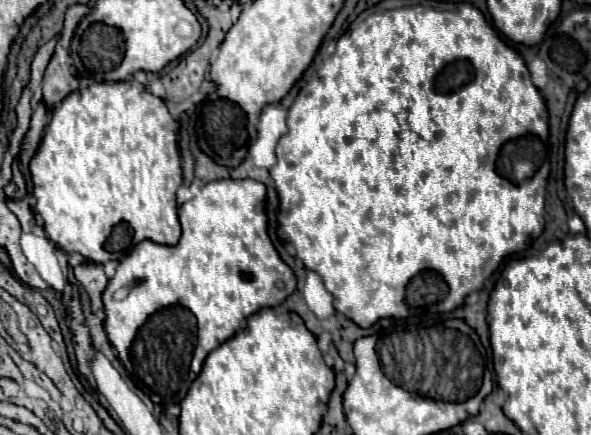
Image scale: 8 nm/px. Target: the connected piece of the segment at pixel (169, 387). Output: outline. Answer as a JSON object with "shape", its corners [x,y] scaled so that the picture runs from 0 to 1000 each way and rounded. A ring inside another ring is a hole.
{"shape":[[[367,414],[367,418],[354,418],[350,428],[340,432],[340,441],[320,460],[316,469],[310,469],[303,478],[303,506],[306,506],[306,552],[296,566],[276,566],[276,561],[259,561],[252,552],[235,556],[225,579],[205,598],[205,607],[195,621],[195,634],[184,644],[181,662],[174,667],[174,708],[178,708],[178,763],[181,777],[188,786],[188,795],[198,805],[198,823],[208,837],[215,864],[225,874],[225,883],[255,915],[259,929],[272,929],[272,933],[286,933],[286,929],[303,929],[323,878],[337,864],[343,828],[350,823],[350,814],[357,805],[364,805],[371,791],[377,791],[381,782],[387,782],[411,745],[415,731],[421,731],[425,722],[438,717],[442,708],[465,708],[469,699],[475,699],[482,685],[489,685],[499,667],[499,634],[489,621],[489,611],[472,593],[465,566],[459,561],[455,543],[452,543],[452,497],[448,497],[448,423],[435,418],[435,414]],[[205,662],[218,662],[218,676],[208,690],[191,690],[191,671],[205,667]]]}

